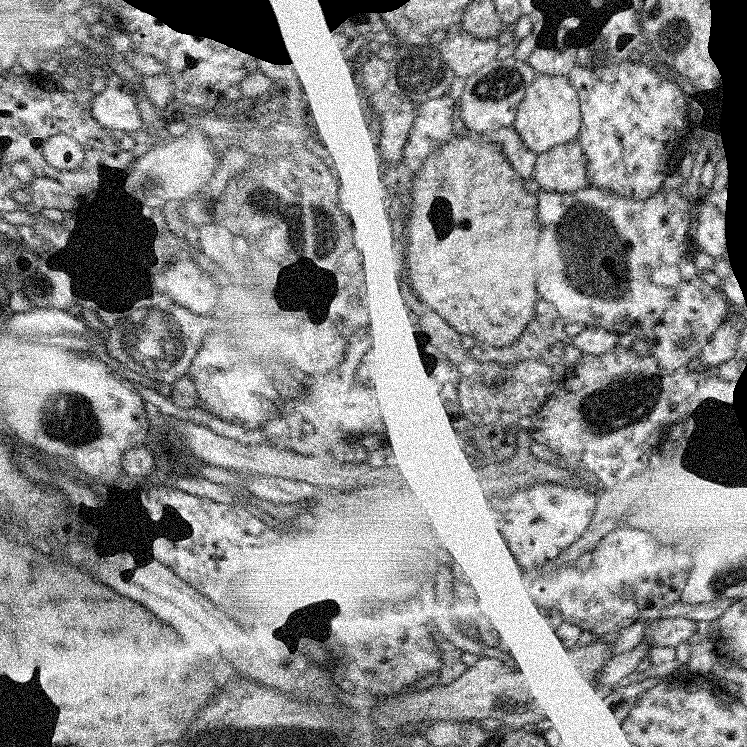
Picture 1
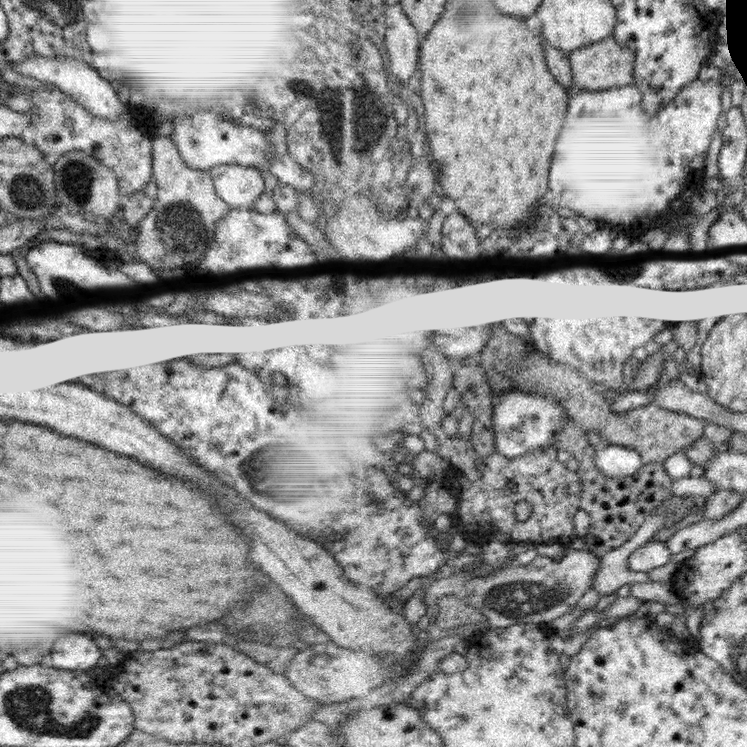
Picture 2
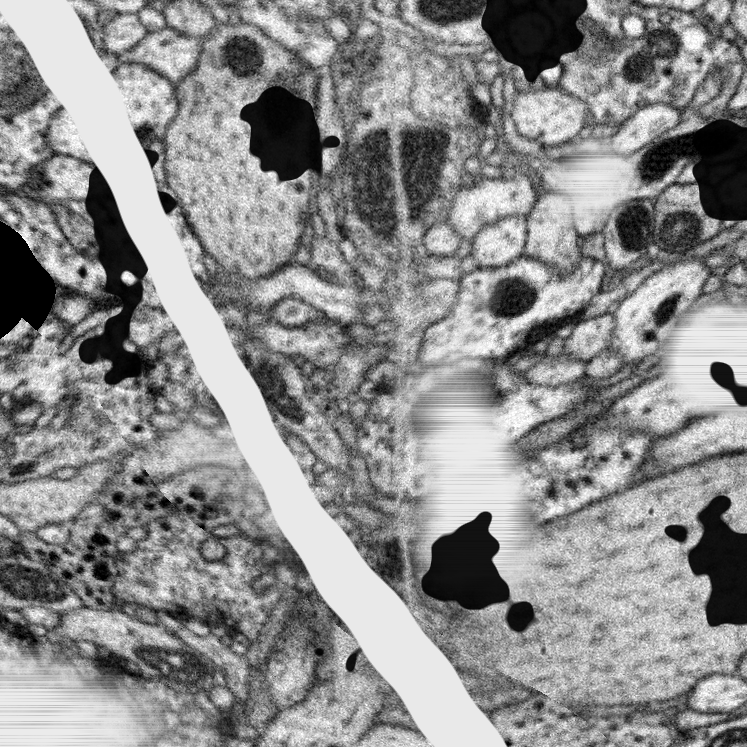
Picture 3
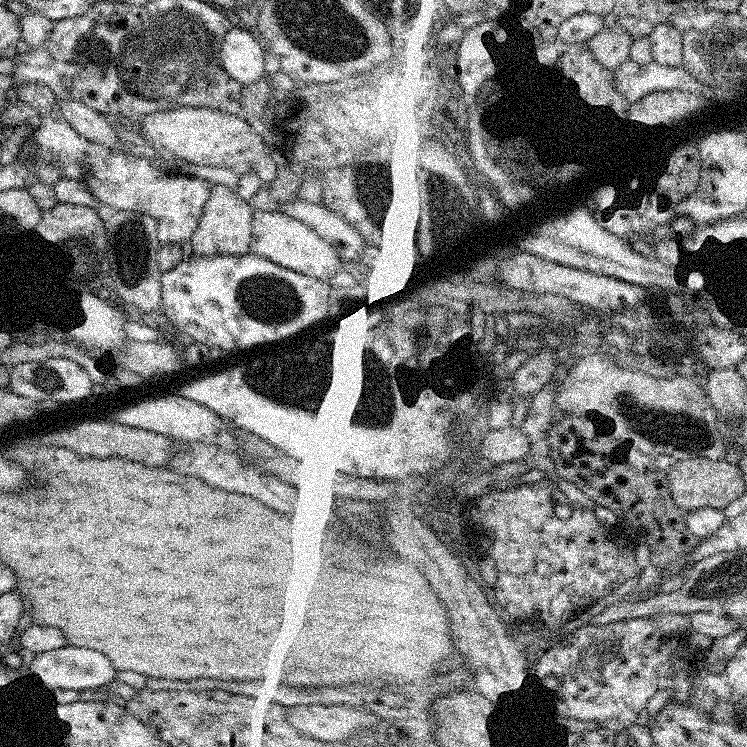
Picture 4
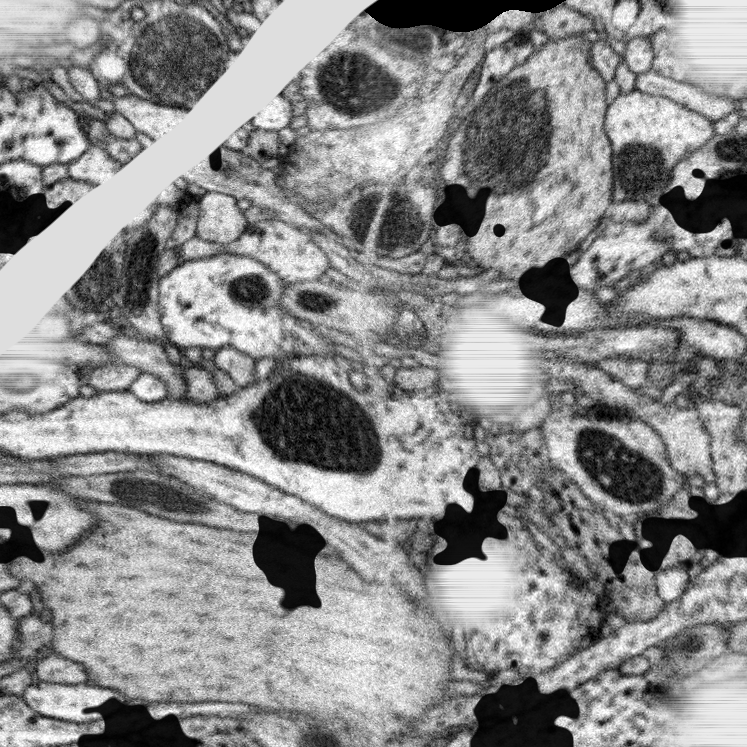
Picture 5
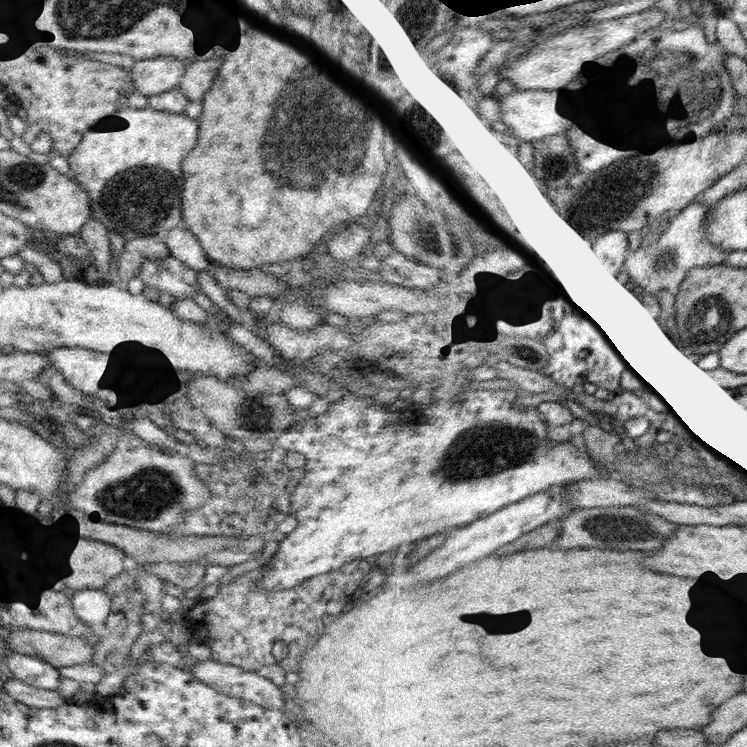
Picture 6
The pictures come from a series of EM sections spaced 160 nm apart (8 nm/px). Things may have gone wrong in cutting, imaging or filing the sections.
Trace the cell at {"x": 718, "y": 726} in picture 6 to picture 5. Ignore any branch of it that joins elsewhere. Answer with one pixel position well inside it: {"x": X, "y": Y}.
{"x": 54, "y": 670}

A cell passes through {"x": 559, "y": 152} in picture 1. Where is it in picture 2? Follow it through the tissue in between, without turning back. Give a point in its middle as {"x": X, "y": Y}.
{"x": 604, "y": 65}

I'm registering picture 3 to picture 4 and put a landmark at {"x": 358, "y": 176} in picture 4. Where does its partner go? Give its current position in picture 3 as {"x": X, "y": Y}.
{"x": 435, "y": 153}

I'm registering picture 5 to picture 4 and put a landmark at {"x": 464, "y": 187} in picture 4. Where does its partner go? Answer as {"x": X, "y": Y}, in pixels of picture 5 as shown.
{"x": 428, "y": 195}

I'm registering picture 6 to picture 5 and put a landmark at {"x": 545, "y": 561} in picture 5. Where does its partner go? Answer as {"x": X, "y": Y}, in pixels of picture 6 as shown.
{"x": 243, "y": 583}

